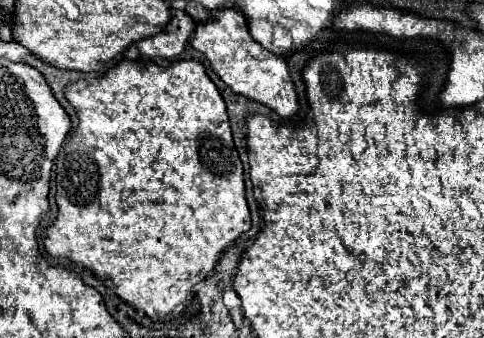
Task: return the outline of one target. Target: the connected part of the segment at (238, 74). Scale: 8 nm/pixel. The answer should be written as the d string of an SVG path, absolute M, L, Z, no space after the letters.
M235 7L211 11L207 23L197 25L191 45L193 45L193 49L197 49L199 53L203 53L209 59L213 71L235 93L239 93L251 101L267 105L283 119L291 119L299 113L299 97L295 91L295 83L289 75L287 61L283 57L277 57L275 53L263 49L251 37L247 19Z

